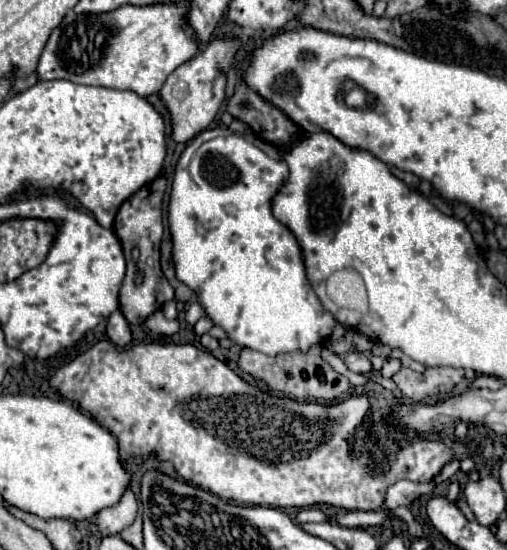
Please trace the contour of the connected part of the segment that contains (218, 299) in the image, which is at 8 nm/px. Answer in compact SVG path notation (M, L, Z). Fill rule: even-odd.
M209 129L195 137L183 151L169 195L169 229L173 241L175 275L183 281L203 305L207 317L221 325L227 337L241 349L255 349L269 357L279 353L307 351L313 345L325 345L333 333L335 317L321 305L307 277L301 247L295 235L273 217L271 203L289 177L285 161L275 161L241 135L227 135L223 129ZM185 221L191 221L187 227ZM197 221L199 235L193 235Z

